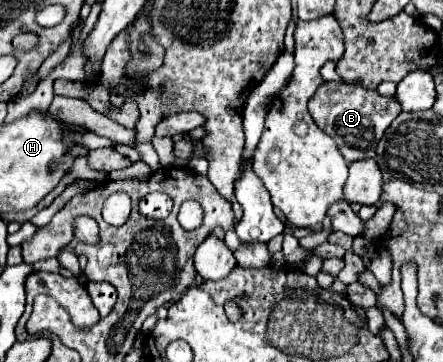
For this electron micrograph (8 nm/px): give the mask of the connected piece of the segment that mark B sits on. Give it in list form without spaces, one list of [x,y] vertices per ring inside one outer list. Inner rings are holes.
[[[326,82],[318,88],[318,92],[308,102],[308,110],[314,122],[324,132],[328,132],[328,136],[336,142],[346,162],[356,162],[376,156],[376,146],[384,136],[384,130],[402,112],[402,106],[394,96],[386,98],[380,96],[376,90],[368,90],[364,86]]]

